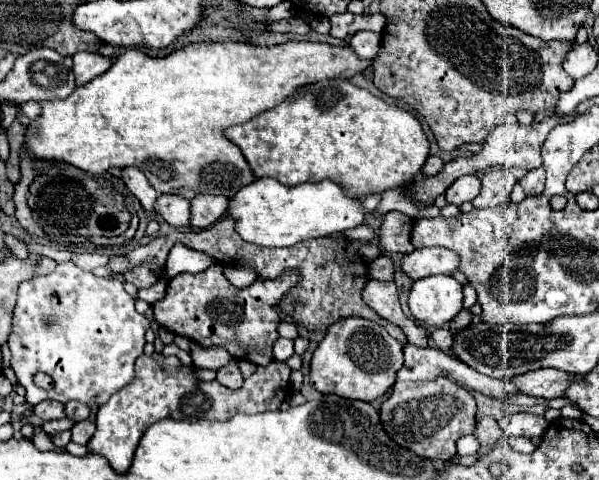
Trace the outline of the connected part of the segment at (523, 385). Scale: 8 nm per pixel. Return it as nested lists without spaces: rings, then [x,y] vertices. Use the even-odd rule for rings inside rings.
[[[537,369],[535,373],[525,373],[511,379],[511,383],[515,383],[525,395],[543,399],[565,397],[571,381],[575,381],[575,377],[571,377],[571,373],[559,373],[559,369]]]

